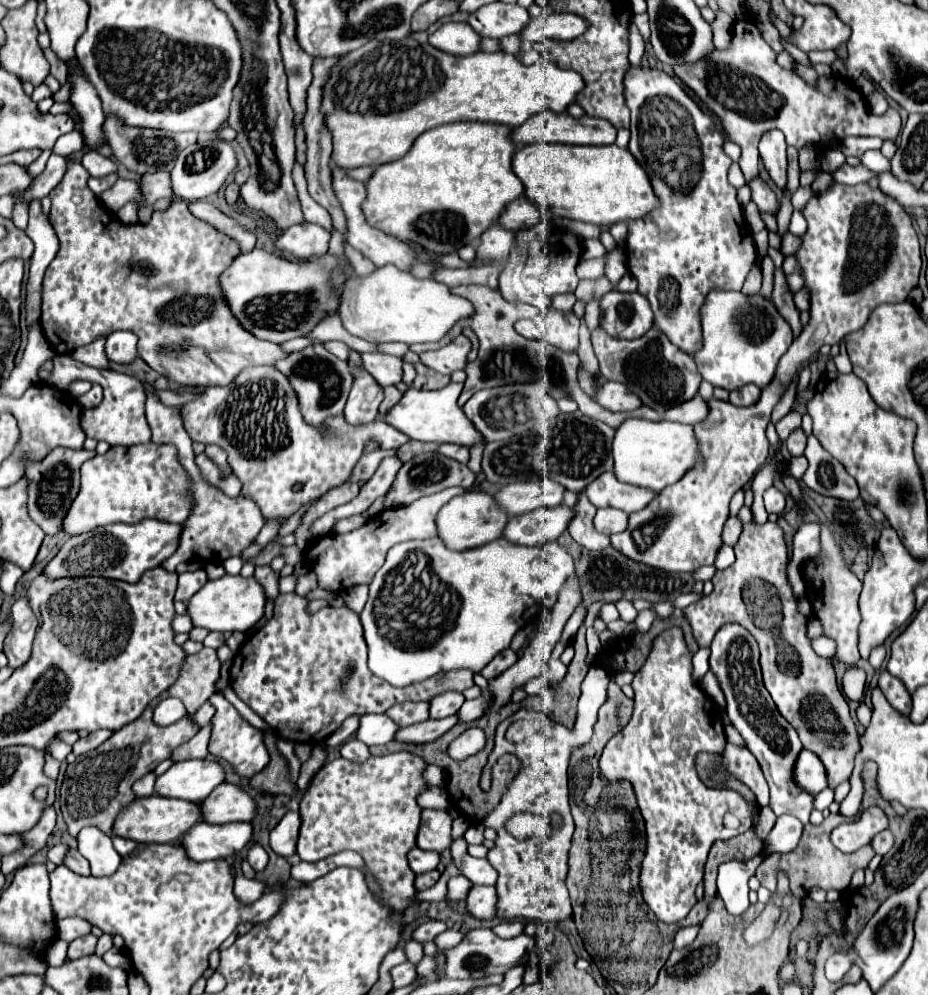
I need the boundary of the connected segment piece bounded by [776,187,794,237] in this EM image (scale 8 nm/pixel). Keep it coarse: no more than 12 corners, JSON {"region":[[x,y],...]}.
{"region":[[785,187],[781,207],[776,215],[777,234],[787,232],[794,208],[791,195]]}

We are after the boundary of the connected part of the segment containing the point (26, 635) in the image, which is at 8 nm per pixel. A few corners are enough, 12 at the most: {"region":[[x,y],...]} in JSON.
{"region":[[26,598],[16,600],[4,640],[12,670],[32,654],[36,616]]}

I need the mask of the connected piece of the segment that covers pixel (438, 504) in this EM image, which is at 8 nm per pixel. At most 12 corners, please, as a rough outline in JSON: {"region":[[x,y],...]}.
{"region":[[462,488],[390,508],[308,544],[322,590],[370,584],[386,552],[436,536],[436,514]]}

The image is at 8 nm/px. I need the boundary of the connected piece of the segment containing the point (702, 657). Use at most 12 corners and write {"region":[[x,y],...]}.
{"region":[[710,648],[694,654],[694,678],[700,680],[708,672]]}

